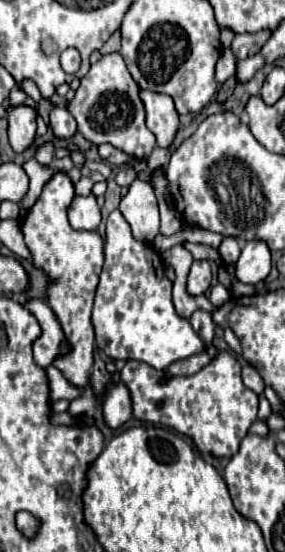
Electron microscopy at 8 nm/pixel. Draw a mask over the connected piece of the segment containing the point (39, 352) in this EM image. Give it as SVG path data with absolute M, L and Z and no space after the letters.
M29 298L23 306L37 318L41 326L41 336L33 342L33 356L35 362L45 368L53 362L53 356L61 352L61 326L57 324L53 310L43 300Z

